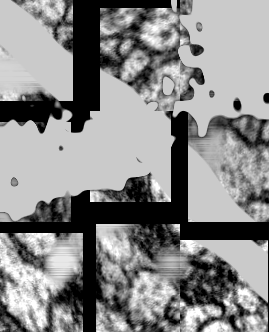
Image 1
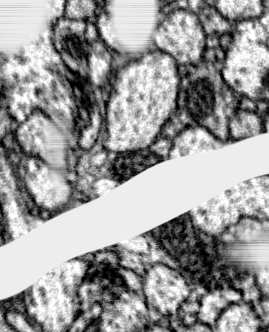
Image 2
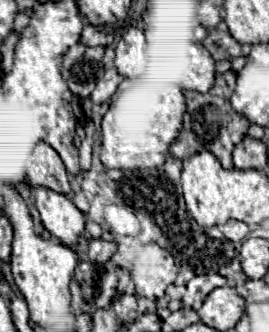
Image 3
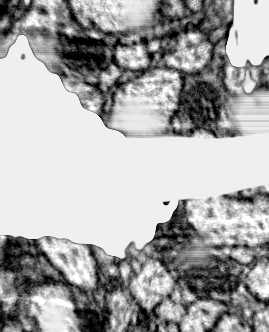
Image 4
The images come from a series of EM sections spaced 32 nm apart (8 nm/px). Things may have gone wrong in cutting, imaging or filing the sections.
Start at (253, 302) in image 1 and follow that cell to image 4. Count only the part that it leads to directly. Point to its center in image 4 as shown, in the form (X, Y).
(264, 281)

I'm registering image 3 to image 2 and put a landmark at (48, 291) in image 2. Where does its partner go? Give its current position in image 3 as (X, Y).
(37, 269)

